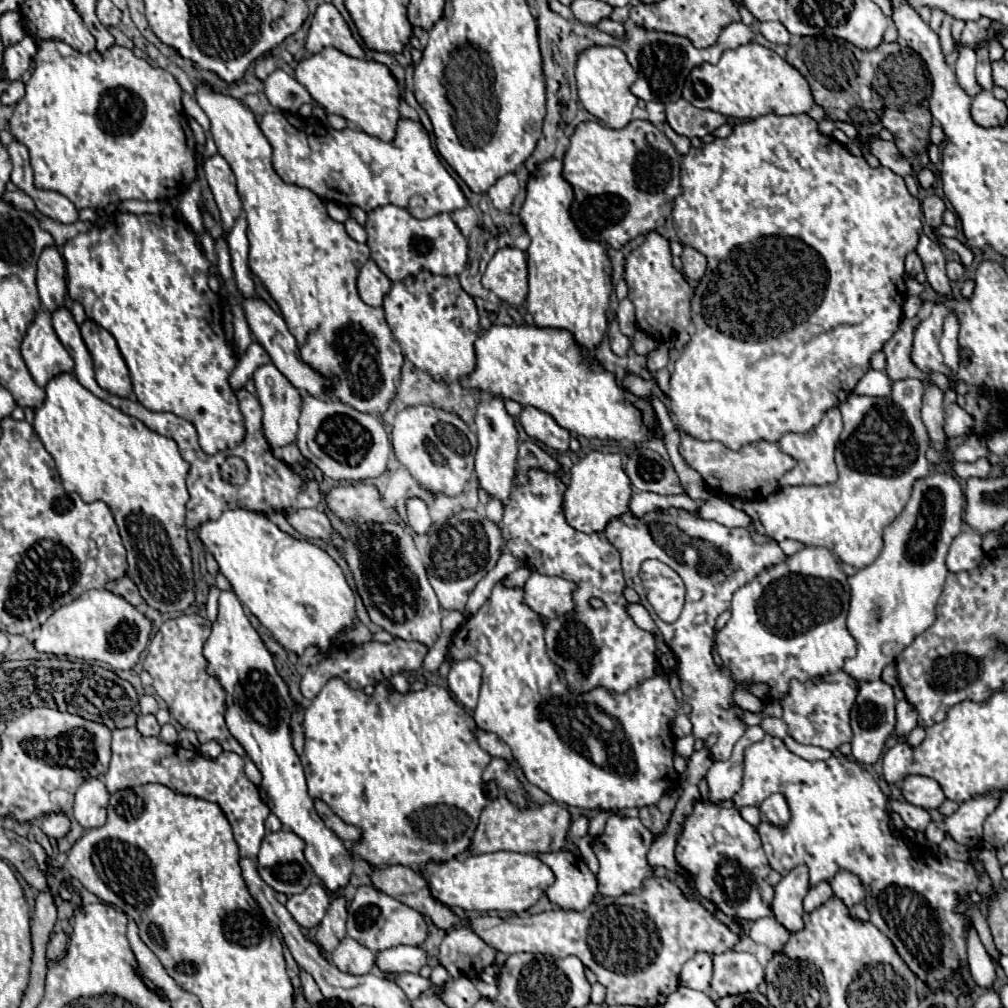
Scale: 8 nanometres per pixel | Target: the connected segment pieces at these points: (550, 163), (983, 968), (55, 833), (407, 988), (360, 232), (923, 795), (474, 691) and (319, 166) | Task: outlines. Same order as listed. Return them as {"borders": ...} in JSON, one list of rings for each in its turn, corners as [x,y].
{"borders":[[[[551,157],[547,161],[537,163],[535,171],[527,179],[527,195],[519,209],[519,217],[525,233],[531,237],[531,245],[527,247],[527,269],[529,269],[529,293],[527,293],[527,311],[533,315],[537,327],[559,327],[567,329],[575,335],[579,345],[585,349],[593,349],[601,343],[607,331],[605,311],[609,307],[611,295],[611,261],[601,243],[585,239],[581,231],[575,227],[571,219],[571,203],[573,203],[573,187],[563,179],[563,159]]],[[[969,923],[967,927],[967,953],[969,953],[969,969],[971,969],[971,977],[975,979],[975,983],[979,987],[989,989],[995,981],[995,969],[991,963],[991,957],[987,955],[985,947],[979,941],[979,935],[975,931],[975,927]]],[[[51,813],[41,819],[41,831],[51,839],[61,839],[69,831],[69,819],[63,813]]],[[[385,975],[385,979],[391,979],[391,983],[399,985],[401,991],[409,997],[409,999],[415,999],[417,995],[421,995],[429,985],[431,981],[421,977],[421,975]]],[[[347,219],[347,221],[345,221],[345,229],[351,233],[351,237],[353,237],[357,243],[365,243],[366,231],[355,219]]],[[[911,775],[907,779],[903,779],[903,783],[899,785],[903,797],[917,807],[923,807],[927,811],[931,809],[939,809],[945,801],[945,795],[939,787],[937,781],[929,779],[929,777],[919,777],[919,775]]],[[[473,659],[457,661],[449,669],[449,691],[455,697],[457,703],[461,703],[465,709],[475,709],[477,707],[477,697],[481,689],[481,665]]],[[[285,111],[265,113],[261,117],[261,131],[269,133],[277,175],[285,183],[311,189],[327,203],[339,203],[343,207],[357,205],[363,211],[393,203],[405,207],[417,219],[469,207],[459,183],[435,155],[429,133],[417,121],[401,119],[393,143],[355,129],[335,131],[329,125],[319,125],[317,133],[307,119]]]]}

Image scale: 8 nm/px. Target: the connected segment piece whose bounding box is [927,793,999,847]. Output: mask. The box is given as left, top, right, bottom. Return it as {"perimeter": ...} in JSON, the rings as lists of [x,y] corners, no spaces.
{"perimeter":[[[997,793],[977,797],[961,803],[953,815],[941,821],[931,821],[927,827],[931,843],[939,845],[945,837],[951,837],[959,845],[975,847],[977,841],[983,837],[983,821],[997,807],[997,801],[999,801]]]}

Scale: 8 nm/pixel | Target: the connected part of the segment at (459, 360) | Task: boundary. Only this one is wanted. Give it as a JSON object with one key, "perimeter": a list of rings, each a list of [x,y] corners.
{"perimeter":[[[421,271],[399,283],[393,283],[383,301],[387,325],[403,349],[403,355],[419,369],[429,373],[435,381],[455,383],[465,381],[475,369],[473,343],[481,333],[477,307],[459,281]]]}

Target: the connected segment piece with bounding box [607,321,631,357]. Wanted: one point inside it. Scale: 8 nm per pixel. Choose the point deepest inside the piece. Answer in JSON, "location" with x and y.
{"location":[620,344]}

